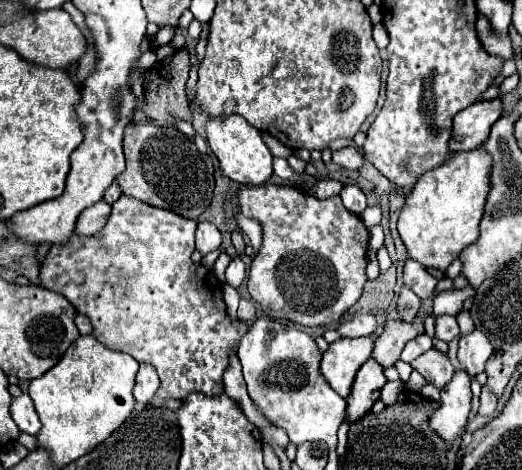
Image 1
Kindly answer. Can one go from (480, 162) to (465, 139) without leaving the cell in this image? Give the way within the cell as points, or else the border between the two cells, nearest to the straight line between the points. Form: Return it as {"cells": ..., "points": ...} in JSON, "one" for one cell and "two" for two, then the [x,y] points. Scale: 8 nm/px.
{"cells":"two","points":[[454,152],[472,151],[483,146]]}

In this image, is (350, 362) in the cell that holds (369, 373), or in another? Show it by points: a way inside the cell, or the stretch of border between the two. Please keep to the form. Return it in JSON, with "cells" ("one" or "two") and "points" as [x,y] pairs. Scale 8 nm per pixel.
{"cells":"two","points":[[347,400],[347,397],[351,394],[356,374],[363,366],[363,363],[367,359],[372,358]]}

